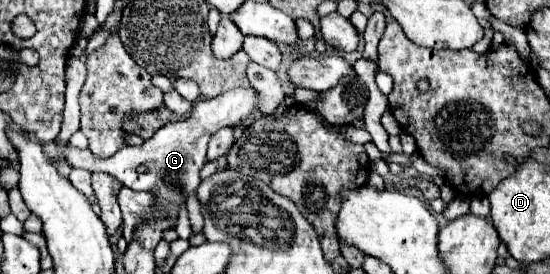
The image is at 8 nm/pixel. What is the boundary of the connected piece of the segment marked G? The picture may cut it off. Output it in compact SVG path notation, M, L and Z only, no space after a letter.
M232 89L224 95L212 97L212 99L200 99L192 105L188 117L170 121L168 125L160 127L148 141L144 141L142 147L122 147L116 155L110 159L96 159L90 151L80 151L74 147L58 149L54 143L44 143L44 151L52 161L58 161L60 157L66 157L70 165L88 169L88 171L104 171L114 177L118 177L126 187L134 191L156 191L156 181L168 181L172 187L182 191L192 223L192 231L200 233L204 219L200 215L200 201L196 199L196 191L200 185L200 169L204 167L204 149L212 133L216 133L222 127L242 127L248 125L260 111L260 93L256 89Z

